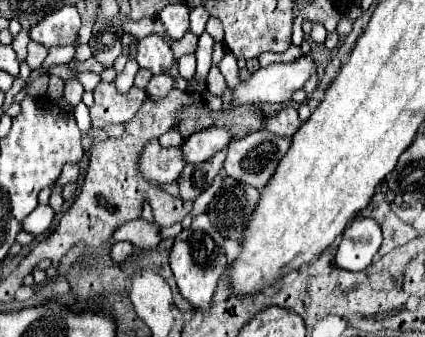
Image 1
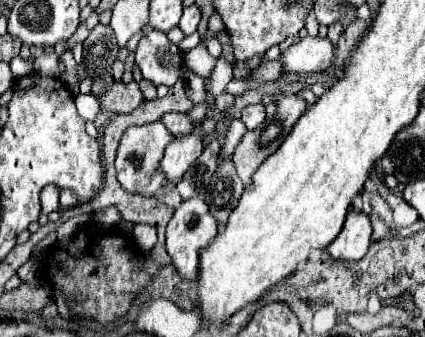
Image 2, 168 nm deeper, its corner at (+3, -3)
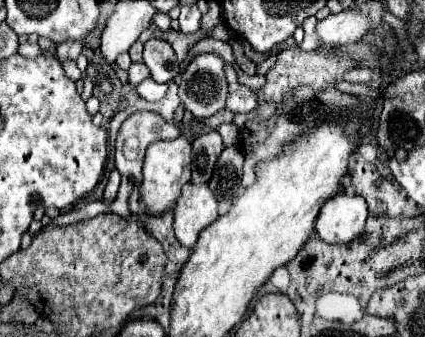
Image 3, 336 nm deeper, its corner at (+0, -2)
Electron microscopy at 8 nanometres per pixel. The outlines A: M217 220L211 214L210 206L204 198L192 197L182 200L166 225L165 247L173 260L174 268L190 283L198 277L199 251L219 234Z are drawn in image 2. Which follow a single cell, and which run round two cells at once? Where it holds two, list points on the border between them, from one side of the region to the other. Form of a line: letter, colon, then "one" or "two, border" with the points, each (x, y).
A: one

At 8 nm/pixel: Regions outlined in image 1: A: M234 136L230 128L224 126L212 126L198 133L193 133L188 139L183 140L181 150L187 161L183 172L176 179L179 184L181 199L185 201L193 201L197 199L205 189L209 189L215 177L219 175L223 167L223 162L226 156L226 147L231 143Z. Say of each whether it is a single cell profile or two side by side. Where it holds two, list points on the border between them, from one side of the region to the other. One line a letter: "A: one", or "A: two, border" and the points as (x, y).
A: two, border (225, 150), (217, 151), (207, 160), (188, 163)

